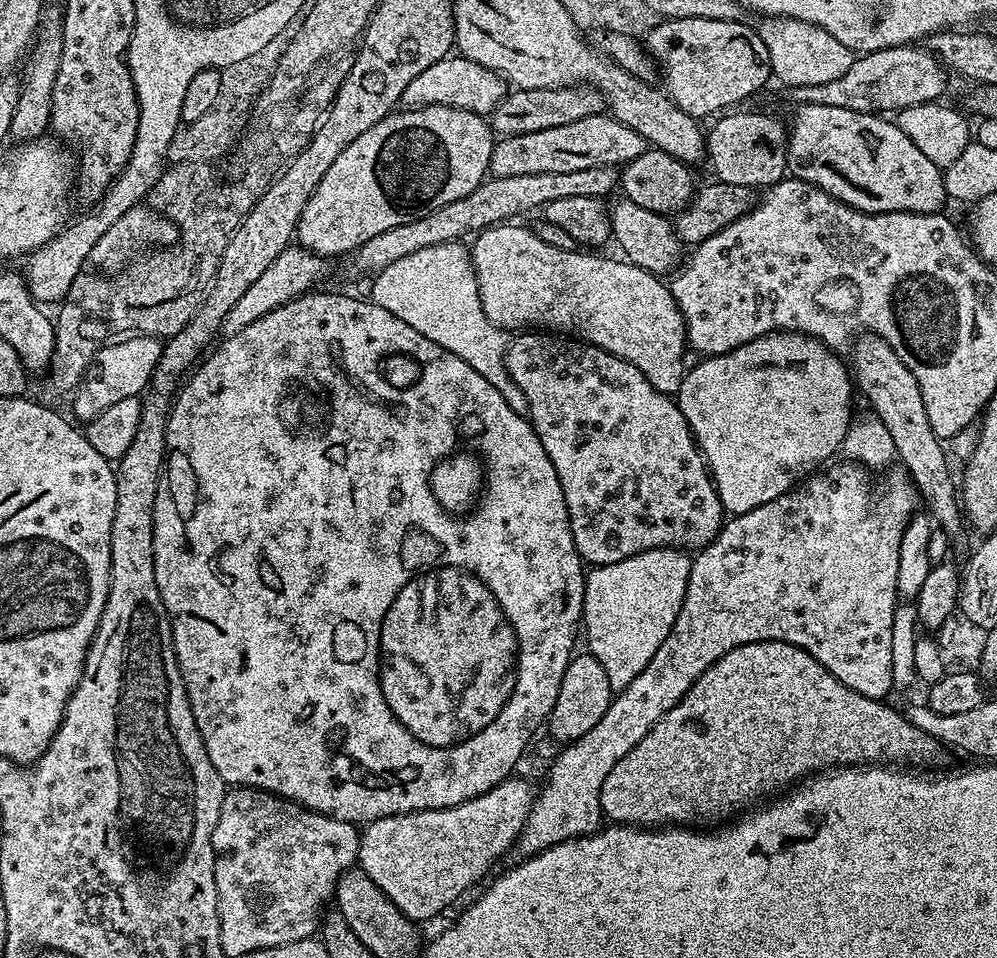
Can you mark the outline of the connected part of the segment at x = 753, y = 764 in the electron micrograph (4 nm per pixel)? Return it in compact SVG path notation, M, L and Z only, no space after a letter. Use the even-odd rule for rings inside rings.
M763 640L762 642L750 642L722 654L718 662L714 662L690 686L687 692L674 707L665 714L657 724L606 774L606 782L602 782L602 794L600 795L600 808L609 821L620 826L639 826L641 828L655 829L657 826L712 826L723 816L731 814L735 808L747 809L751 800L760 800L763 796L771 797L773 794L780 794L789 786L819 774L825 770L831 770L837 766L867 766L878 764L881 766L932 766L942 752L942 745L933 738L927 736L918 726L908 721L903 711L895 712L884 700L871 700L854 690L850 690L826 666L822 666L806 650L802 650L793 644L778 642L777 640Z

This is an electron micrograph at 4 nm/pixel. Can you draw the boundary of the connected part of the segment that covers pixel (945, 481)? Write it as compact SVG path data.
M860 334L855 337L854 343L851 345L852 364L850 360L850 370L854 375L855 385L858 392L868 399L868 404L874 415L884 423L886 430L890 430L890 438L894 438L894 446L896 454L901 464L912 477L912 483L915 484L917 493L928 502L930 515L942 531L949 538L956 538L966 529L966 517L962 511L961 501L958 499L958 484L952 481L952 472L948 469L948 460L944 457L945 445L940 437L934 434L934 430L930 426L930 418L926 414L926 406L922 402L922 390L918 386L918 378L914 378L914 374L910 374L910 370L906 366L906 362L902 362L902 358L898 358L898 354L894 354L894 350L890 346L890 342L886 342L882 337L875 334Z

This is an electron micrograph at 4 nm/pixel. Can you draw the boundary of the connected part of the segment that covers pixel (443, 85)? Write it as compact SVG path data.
M449 54L444 59L426 66L422 74L402 91L399 103L404 108L425 108L426 106L450 106L458 110L470 110L474 114L487 117L506 95L506 81L494 70L478 62L468 60L459 54Z

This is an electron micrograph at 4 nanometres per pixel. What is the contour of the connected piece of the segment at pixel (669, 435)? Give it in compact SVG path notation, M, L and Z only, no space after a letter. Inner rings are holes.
M528 330L516 341L507 345L504 361L513 382L526 394L528 410L527 419L538 434L550 462L554 462L554 470L558 474L558 482L562 482L562 494L566 498L566 510L570 518L570 530L574 534L574 546L578 550L581 560L585 565L595 566L622 562L622 558L630 558L639 552L651 548L679 548L681 550L699 550L708 544L720 533L726 520L726 513L720 504L711 475L704 463L700 449L696 447L688 430L688 423L682 414L680 405L672 396L662 394L646 382L646 374L638 370L630 362L610 354L593 344L585 344L583 340L565 338L560 334L545 334L540 330Z

